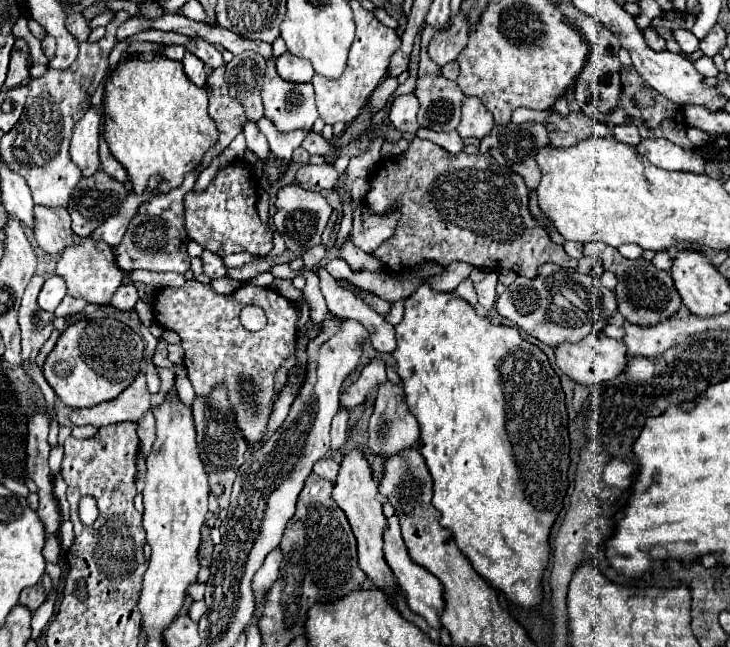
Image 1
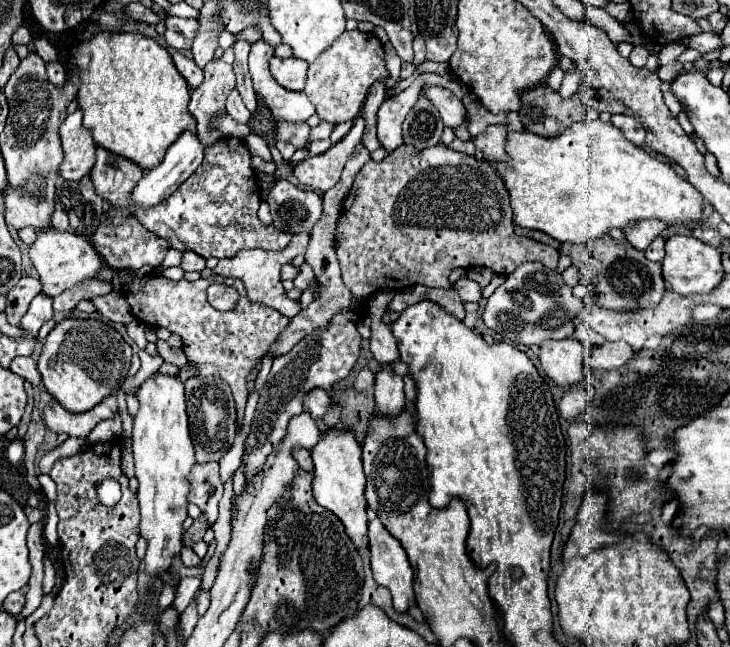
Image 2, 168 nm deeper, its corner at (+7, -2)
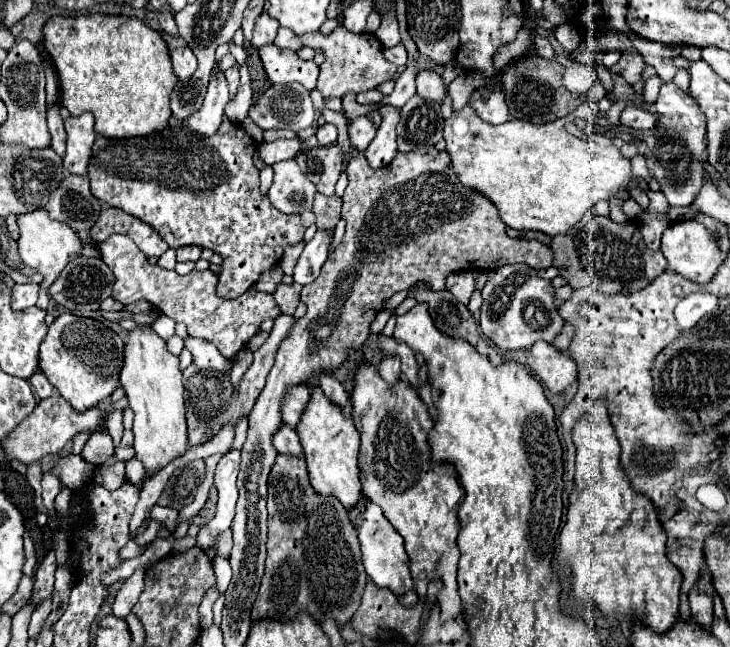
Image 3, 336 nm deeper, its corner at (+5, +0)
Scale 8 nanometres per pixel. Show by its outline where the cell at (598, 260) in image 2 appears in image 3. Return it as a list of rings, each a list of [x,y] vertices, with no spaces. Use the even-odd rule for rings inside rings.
[[[589,209],[589,213],[567,235],[553,237],[551,249],[555,253],[553,267],[559,269],[559,275],[565,277],[573,289],[589,287],[603,295],[635,293],[645,289],[667,269],[663,253],[651,251],[643,243],[637,223],[615,223],[609,217],[599,217],[595,209]]]

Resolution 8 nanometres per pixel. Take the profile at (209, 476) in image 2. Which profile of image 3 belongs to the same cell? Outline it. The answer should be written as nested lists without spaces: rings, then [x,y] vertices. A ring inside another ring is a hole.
[[[203,459],[191,461],[185,467],[177,469],[169,477],[169,483],[165,485],[165,489],[163,489],[157,505],[181,509],[181,507],[193,503],[195,491],[203,483],[205,475],[207,475],[207,467],[205,467],[205,461]]]

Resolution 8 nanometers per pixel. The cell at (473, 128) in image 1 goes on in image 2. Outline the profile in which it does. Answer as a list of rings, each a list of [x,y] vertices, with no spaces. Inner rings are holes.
[[[425,85],[423,87],[423,93],[425,97],[437,107],[439,115],[441,115],[441,121],[455,129],[457,125],[461,125],[461,121],[467,117],[465,115],[465,107],[463,103],[445,87],[437,87],[437,85]]]

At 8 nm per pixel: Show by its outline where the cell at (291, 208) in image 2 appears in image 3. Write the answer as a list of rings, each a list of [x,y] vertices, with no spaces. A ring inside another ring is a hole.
[[[287,159],[273,163],[271,167],[275,171],[275,181],[267,195],[273,207],[287,215],[301,215],[303,211],[311,211],[317,189],[301,173],[299,165],[293,159]]]

